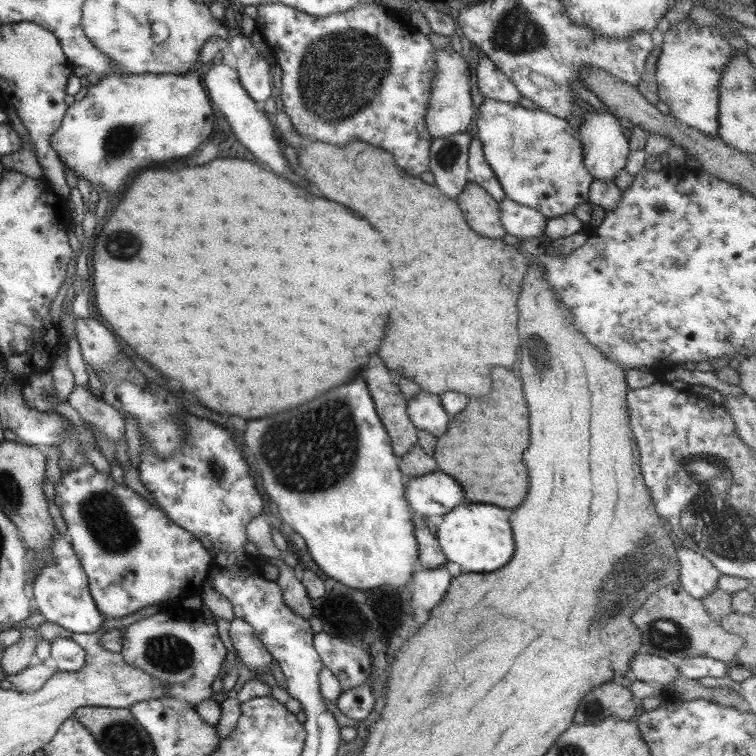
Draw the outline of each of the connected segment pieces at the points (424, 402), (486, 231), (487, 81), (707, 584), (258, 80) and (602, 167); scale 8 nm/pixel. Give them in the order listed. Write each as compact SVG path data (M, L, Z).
M422 390L407 403L408 416L417 429L429 432L437 440L448 430L451 417L444 410L439 395Z
M466 183L456 197L460 210L463 210L468 226L482 237L502 239L506 236L500 220L499 202L496 202L476 183Z
M472 49L476 80L484 98L520 104L518 87L480 50Z
M690 548L677 550L677 556L681 564L679 583L690 596L702 600L717 588L721 573L705 556Z
M242 32L229 40L231 52L236 57L240 84L260 109L270 97L274 97L272 70L250 39Z
M597 110L594 113L586 112L585 120L584 122L581 120L575 122L582 141L585 169L595 180L613 182L620 170L625 168L631 153L629 140L622 133L619 119L612 113Z

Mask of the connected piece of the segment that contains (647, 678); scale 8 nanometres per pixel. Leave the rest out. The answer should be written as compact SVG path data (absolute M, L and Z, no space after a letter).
M639 652L632 659L631 670L641 681L657 687L670 684L682 676L678 666L673 662L648 652Z

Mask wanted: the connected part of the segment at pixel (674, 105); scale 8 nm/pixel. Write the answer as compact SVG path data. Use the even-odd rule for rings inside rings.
M689 16L678 24L672 24L663 34L657 60L659 101L664 102L670 114L681 123L701 133L718 136L721 76L737 52L739 49L735 49L720 32L712 30L712 27L698 26Z

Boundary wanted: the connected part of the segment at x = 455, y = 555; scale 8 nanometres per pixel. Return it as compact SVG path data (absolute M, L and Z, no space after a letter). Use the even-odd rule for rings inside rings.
M467 503L448 512L438 525L436 538L447 560L467 573L492 573L506 566L514 556L515 542L508 518L512 510L490 504Z

